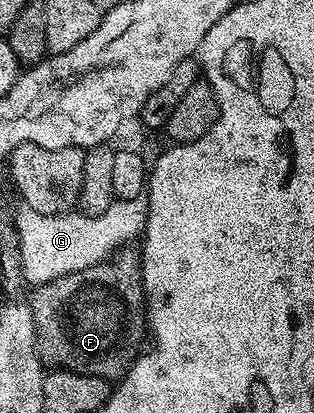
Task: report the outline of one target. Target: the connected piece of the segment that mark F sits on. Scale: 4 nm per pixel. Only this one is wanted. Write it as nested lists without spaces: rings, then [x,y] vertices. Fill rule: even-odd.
[[[121,249],[112,256],[111,259],[90,265],[90,269],[82,269],[78,273],[70,273],[66,277],[60,277],[49,283],[39,284],[36,291],[30,295],[32,312],[34,313],[34,329],[36,330],[36,352],[40,355],[40,362],[48,369],[59,369],[61,371],[73,371],[74,373],[86,373],[94,377],[102,377],[109,381],[119,381],[124,378],[124,374],[132,366],[132,360],[136,358],[140,347],[140,334],[145,334],[146,319],[142,312],[144,306],[144,286],[140,284],[140,257],[135,250]]]

